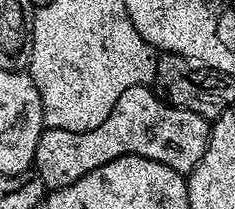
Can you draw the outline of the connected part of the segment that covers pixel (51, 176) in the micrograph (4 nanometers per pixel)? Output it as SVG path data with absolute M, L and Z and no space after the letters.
M141 84L132 86L132 90L124 90L116 106L112 106L112 114L108 114L96 130L73 132L43 127L32 168L46 183L47 189L68 186L117 156L147 156L172 166L172 170L189 174L204 154L211 121L187 108L178 108L152 89Z

